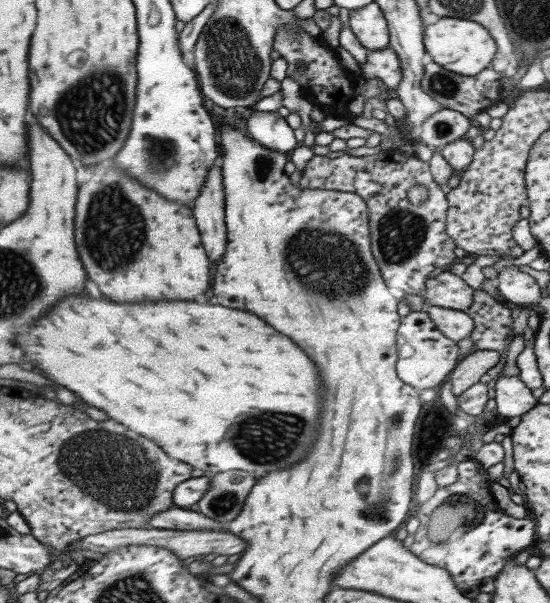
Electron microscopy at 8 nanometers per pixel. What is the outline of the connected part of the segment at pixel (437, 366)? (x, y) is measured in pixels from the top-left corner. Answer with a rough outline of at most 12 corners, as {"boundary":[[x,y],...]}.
{"boundary":[[409,311],[396,341],[397,374],[437,389],[458,363],[456,343],[426,312]]}

